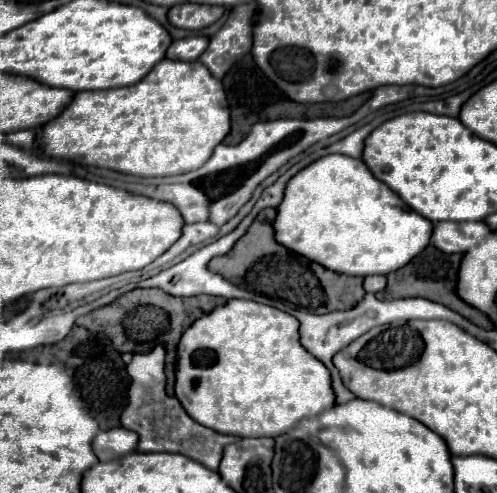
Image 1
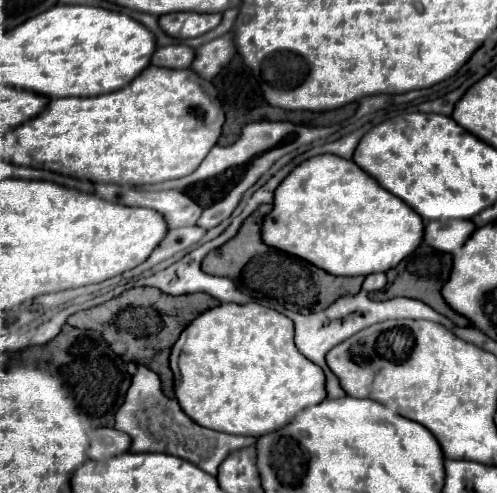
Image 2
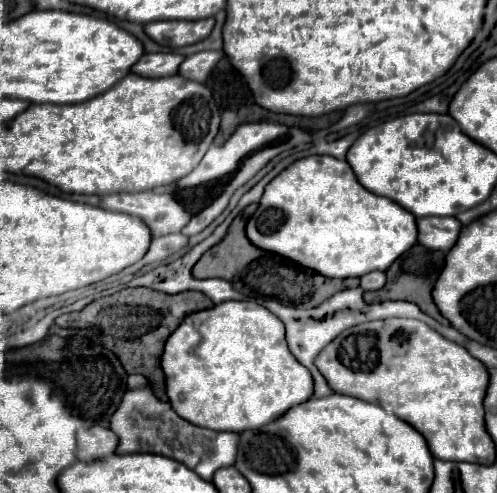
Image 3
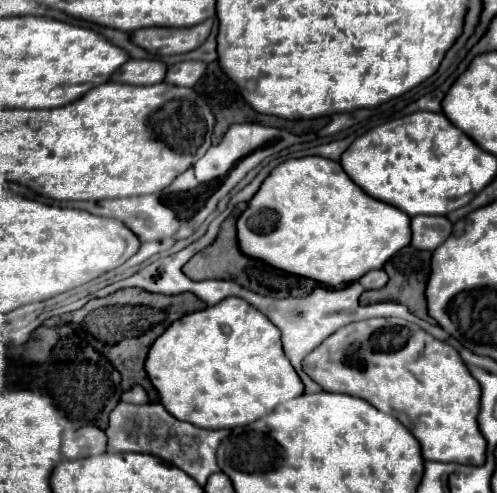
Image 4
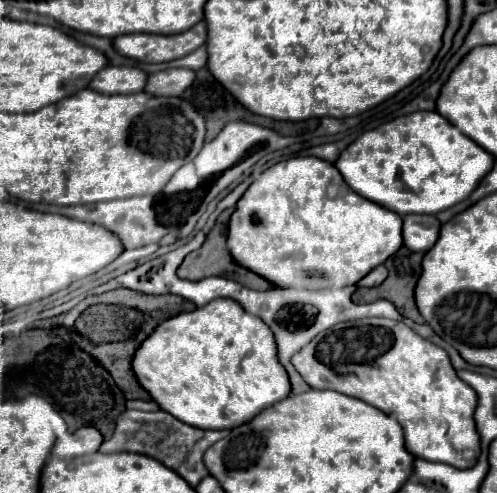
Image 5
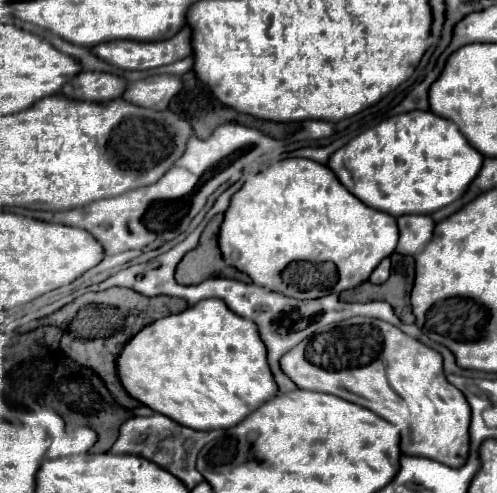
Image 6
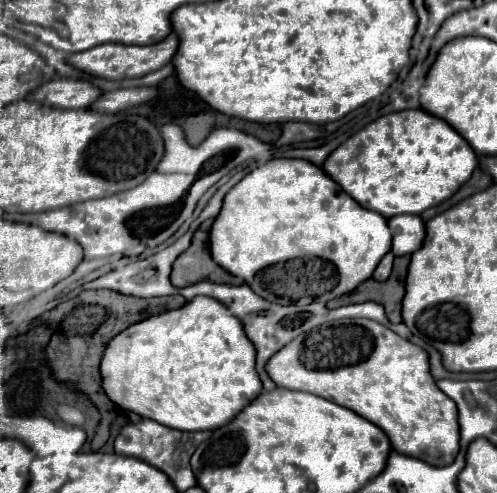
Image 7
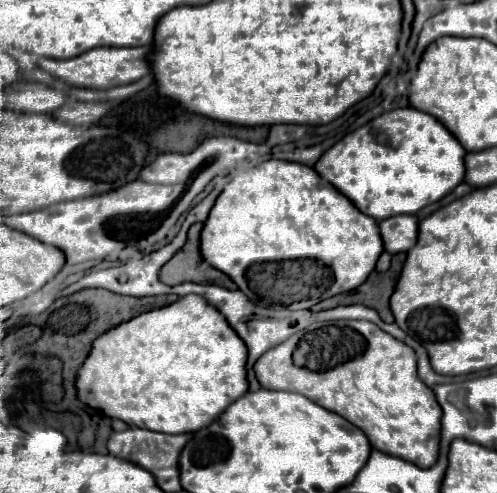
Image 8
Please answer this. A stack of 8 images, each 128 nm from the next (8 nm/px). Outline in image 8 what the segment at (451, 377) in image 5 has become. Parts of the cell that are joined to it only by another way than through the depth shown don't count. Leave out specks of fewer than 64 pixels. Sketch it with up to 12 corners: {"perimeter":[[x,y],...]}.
{"perimeter":[[368,320],[314,322],[256,362],[362,428],[438,462],[442,408],[416,352]]}

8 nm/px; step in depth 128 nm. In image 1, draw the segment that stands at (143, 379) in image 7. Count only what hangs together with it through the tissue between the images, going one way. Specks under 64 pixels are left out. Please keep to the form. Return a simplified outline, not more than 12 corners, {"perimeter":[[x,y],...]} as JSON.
{"perimeter":[[228,300],[184,332],[176,398],[270,438],[336,404],[298,318]]}

